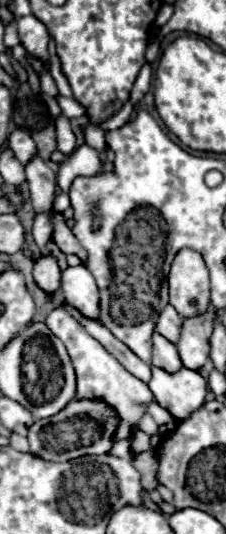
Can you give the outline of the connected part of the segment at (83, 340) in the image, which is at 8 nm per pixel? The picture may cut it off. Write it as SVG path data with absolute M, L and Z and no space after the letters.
M53 309L47 317L47 327L65 343L69 357L73 361L75 373L77 373L77 397L87 397L87 399L105 399L109 405L113 405L117 409L117 413L121 415L121 425L113 437L113 441L125 439L129 435L131 427L139 425L141 415L147 411L147 405L153 401L153 393L151 389L139 381L137 377L133 377L113 355L107 353L107 349L95 341L67 311L63 309Z

